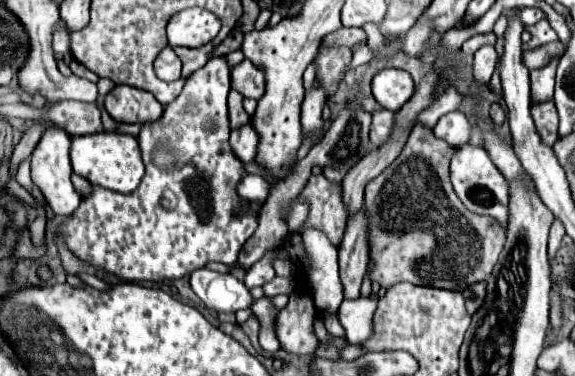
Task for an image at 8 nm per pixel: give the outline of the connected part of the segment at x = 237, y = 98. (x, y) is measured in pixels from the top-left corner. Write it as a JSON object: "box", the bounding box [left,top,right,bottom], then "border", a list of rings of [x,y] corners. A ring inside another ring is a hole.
{"box":[227,89,251,129],"border":[[[231,89],[231,93],[229,93],[229,101],[227,101],[227,107],[229,107],[229,127],[231,129],[235,129],[235,127],[241,127],[241,125],[245,125],[245,123],[249,123],[251,121],[251,117],[245,113],[245,109],[243,109],[243,97],[235,91],[235,89]]]}

